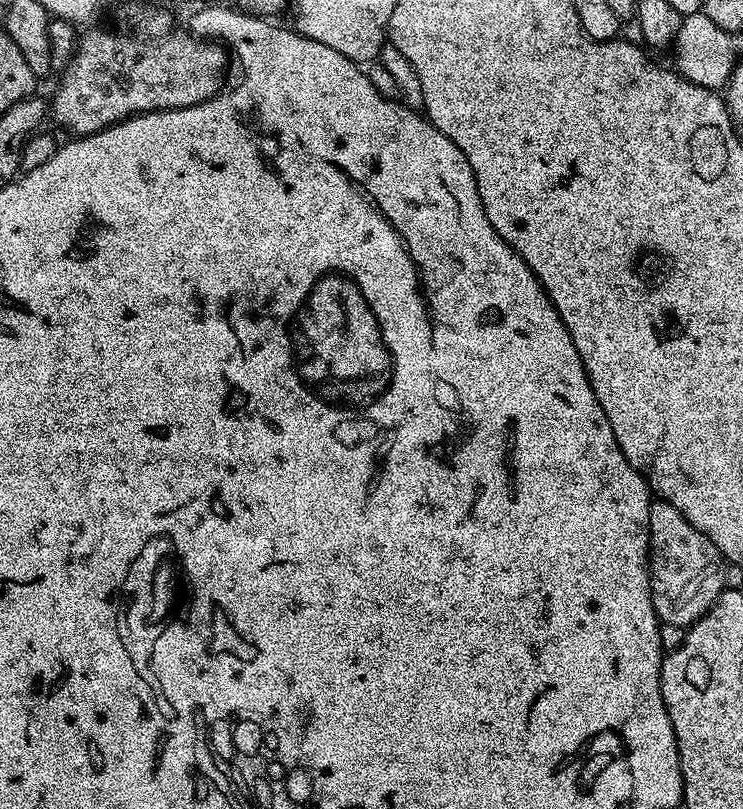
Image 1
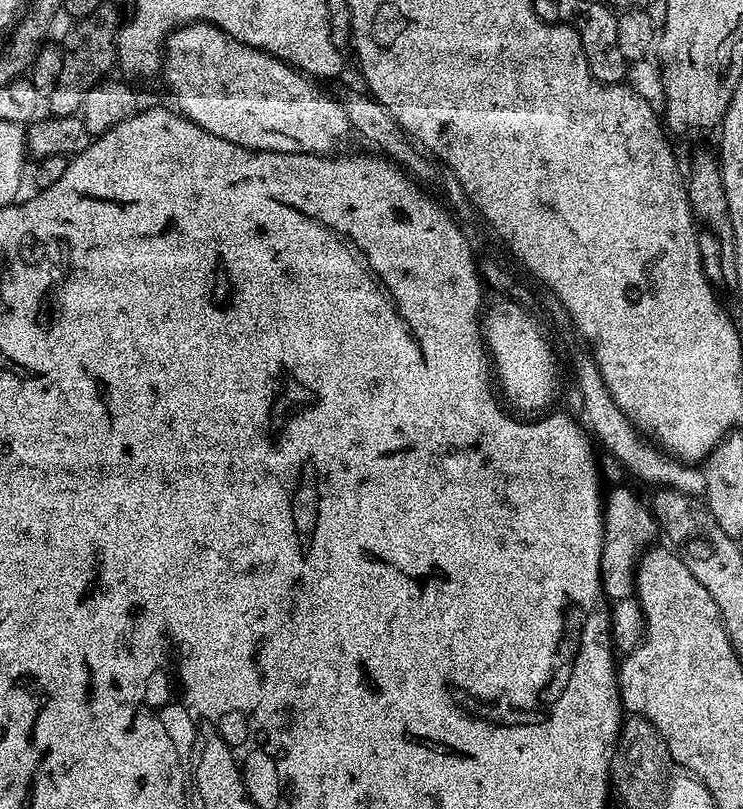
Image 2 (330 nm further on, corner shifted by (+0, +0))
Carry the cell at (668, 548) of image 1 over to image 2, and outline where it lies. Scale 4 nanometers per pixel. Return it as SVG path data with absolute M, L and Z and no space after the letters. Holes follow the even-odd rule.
M613 487L612 493L607 493L606 507L604 510L604 545L602 546L602 586L604 595L609 601L621 600L627 596L632 596L634 592L634 581L636 579L636 566L640 562L640 557L648 551L652 540L656 534L658 536L658 525L651 507L647 503L640 501L640 496L632 488Z

